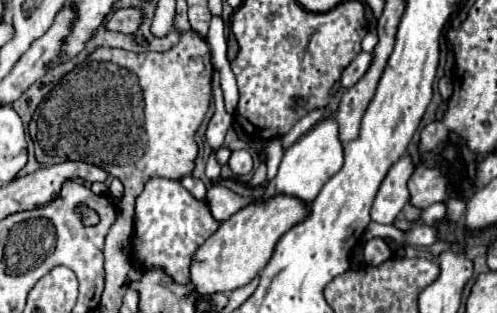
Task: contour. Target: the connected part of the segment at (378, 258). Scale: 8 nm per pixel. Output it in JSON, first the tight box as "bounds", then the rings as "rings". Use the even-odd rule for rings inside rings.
{"bounds":[365,237,389,265],"rings":[[[375,237],[375,239],[369,239],[367,243],[365,243],[365,261],[369,263],[369,265],[381,265],[387,257],[389,257],[389,247],[387,247],[387,243],[383,241],[383,239],[379,239],[379,237]]]}

